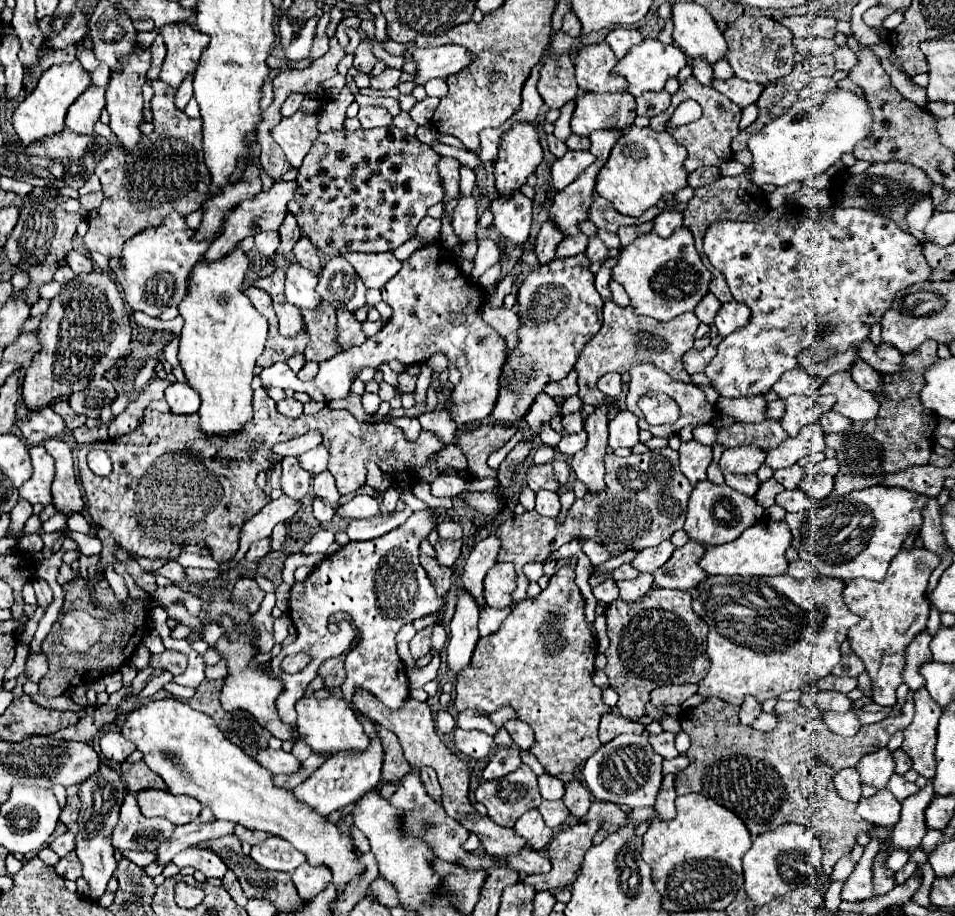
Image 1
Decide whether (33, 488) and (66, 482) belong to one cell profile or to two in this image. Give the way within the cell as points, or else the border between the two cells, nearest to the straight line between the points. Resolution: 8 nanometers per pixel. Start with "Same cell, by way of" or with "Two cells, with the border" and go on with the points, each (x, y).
Two cells, with the border (43, 445), (46, 448), (46, 451), (53, 457), (56, 466), (55, 481), (52, 483), (53, 504)

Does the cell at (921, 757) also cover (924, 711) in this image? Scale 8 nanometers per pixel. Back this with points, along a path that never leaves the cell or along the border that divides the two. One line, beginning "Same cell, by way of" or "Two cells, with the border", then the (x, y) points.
Same cell, by way of (920, 734)

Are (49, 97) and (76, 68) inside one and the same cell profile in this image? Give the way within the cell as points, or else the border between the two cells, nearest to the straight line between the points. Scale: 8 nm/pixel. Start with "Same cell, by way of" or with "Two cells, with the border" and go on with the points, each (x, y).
Same cell, by way of (63, 83)

